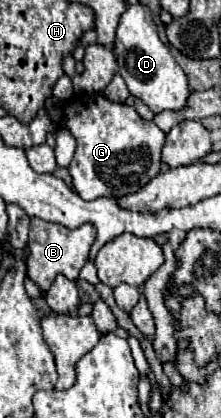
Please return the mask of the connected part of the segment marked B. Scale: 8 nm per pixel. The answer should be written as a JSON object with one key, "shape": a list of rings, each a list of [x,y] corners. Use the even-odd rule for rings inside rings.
{"shape":[[[32,219],[30,223],[30,257],[28,257],[28,277],[40,287],[40,291],[48,291],[54,277],[62,273],[70,281],[78,279],[78,273],[82,265],[88,261],[88,251],[94,243],[96,231],[92,229],[92,223],[84,223],[78,229],[66,229],[62,225],[44,221],[44,219]]]}

